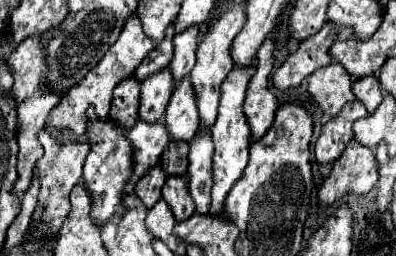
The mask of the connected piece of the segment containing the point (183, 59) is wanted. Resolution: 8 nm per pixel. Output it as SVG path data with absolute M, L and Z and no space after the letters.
M192 27L192 31L184 31L184 35L174 37L174 59L168 65L174 87L180 85L180 81L192 71L196 63L196 31L198 27Z

